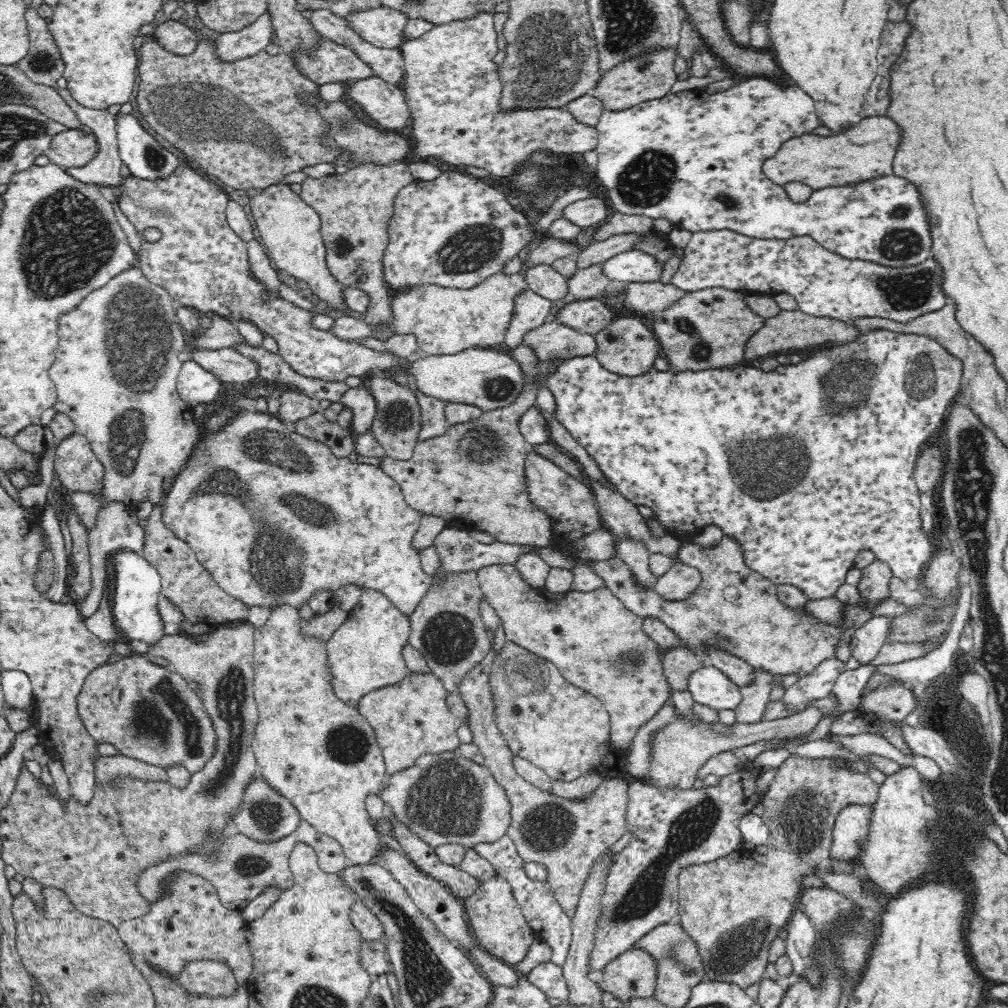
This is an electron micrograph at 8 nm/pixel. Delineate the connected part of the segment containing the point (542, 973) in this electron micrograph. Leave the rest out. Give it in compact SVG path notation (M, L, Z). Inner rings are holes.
M548 962L525 975L530 984L539 988L547 997L558 998L563 1002L568 998L568 983L562 967Z

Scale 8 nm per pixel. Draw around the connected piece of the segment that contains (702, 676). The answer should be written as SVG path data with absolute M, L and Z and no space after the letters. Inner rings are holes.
M710 664L696 669L688 679L693 700L714 710L734 710L742 700L741 688Z

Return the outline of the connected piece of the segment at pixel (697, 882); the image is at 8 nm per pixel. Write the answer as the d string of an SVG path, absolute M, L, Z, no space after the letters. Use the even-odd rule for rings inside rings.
M793 751L786 761L778 768L777 774L771 781L768 791L764 794L762 802L765 811L761 818L763 822L768 825L770 838L782 836L784 842L786 842L786 858L782 860L782 866L776 864L776 868L772 868L772 866L770 866L772 862L768 860L768 856L756 853L754 850L738 849L722 858L707 863L691 864L691 866L682 867L677 876L679 889L679 915L681 919L680 925L682 925L682 929L686 932L686 935L690 936L690 938L694 940L694 943L696 943L696 947L698 947L699 950L699 956L704 964L706 980L708 981L730 982L745 989L748 988L748 986L752 986L755 982L758 982L758 980L764 979L766 977L765 971L769 964L769 950L772 942L777 936L783 933L787 923L793 916L793 912L800 905L801 892L803 890L803 884L800 880L802 880L804 876L811 876L816 868L818 870L834 872L834 874L850 874L853 872L853 869L858 866L858 863L852 863L852 861L848 863L848 861L842 861L842 859L831 858L832 830L834 828L836 816L838 816L838 812L840 812L844 806L847 806L848 804L875 804L878 798L880 785L872 781L866 774L852 772L849 766L843 766L838 760L831 760L831 758L824 757L806 759L797 757Z

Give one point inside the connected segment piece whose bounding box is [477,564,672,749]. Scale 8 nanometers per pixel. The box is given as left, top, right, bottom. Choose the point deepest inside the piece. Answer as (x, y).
(599, 645)

